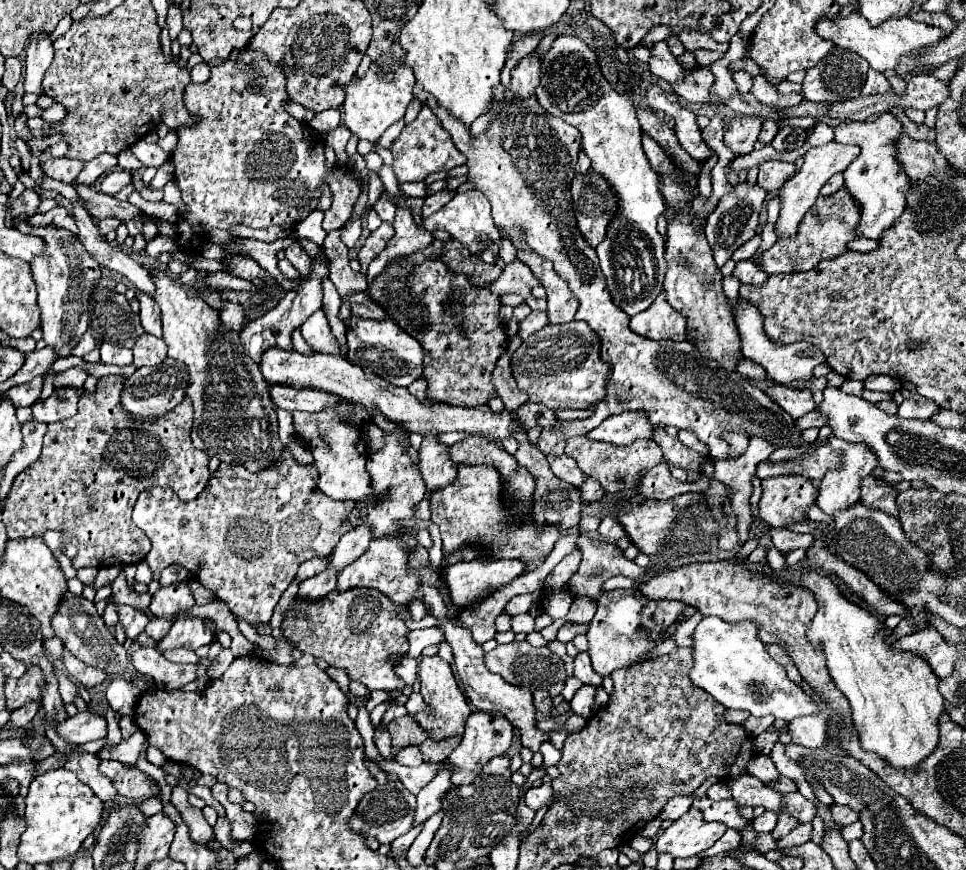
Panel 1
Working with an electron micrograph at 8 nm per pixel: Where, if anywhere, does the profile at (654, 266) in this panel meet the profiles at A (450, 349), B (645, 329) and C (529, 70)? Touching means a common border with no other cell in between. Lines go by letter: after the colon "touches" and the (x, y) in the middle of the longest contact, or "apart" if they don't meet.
A: apart
B: touches (648, 306)
C: touches (540, 78)

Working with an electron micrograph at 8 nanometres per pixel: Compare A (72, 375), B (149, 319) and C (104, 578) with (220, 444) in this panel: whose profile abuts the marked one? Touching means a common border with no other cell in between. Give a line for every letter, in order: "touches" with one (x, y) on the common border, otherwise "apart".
A: apart
B: touches (160, 315)
C: apart

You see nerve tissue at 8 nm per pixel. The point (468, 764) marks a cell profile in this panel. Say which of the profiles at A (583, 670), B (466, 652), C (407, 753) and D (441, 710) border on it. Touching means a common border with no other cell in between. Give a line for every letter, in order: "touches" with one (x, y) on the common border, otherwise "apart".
A: apart
B: touches (499, 714)
C: apart
D: touches (464, 722)

